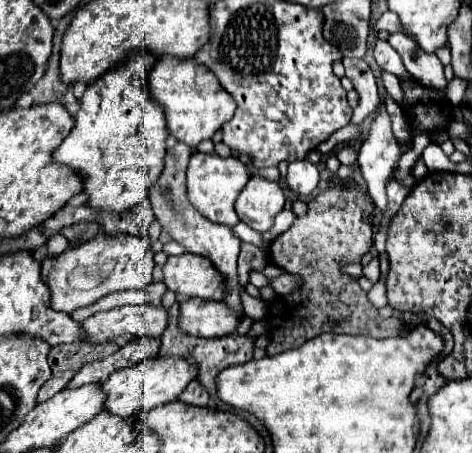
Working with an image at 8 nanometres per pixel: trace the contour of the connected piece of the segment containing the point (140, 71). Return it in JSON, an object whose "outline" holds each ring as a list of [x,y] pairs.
{"outline":[[[146,50],[142,54],[134,54],[122,66],[114,66],[114,70],[106,72],[98,82],[86,86],[84,96],[80,98],[80,110],[76,112],[74,128],[66,136],[66,140],[54,150],[54,160],[64,166],[74,166],[78,174],[84,176],[84,192],[88,194],[88,206],[108,210],[108,212],[126,212],[140,204],[148,188],[158,180],[164,168],[166,154],[166,116],[154,98],[150,98],[150,70],[156,58],[150,58]]]}

